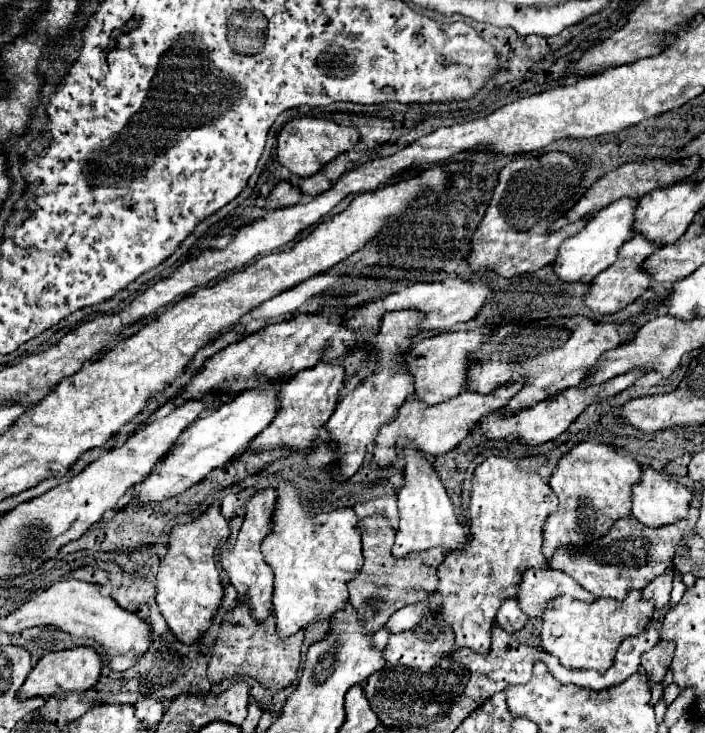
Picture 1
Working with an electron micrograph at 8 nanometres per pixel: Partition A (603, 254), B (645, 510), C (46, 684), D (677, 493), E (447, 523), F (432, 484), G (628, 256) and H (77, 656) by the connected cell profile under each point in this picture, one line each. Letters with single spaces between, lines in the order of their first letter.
A
B D
C H
E F
G

